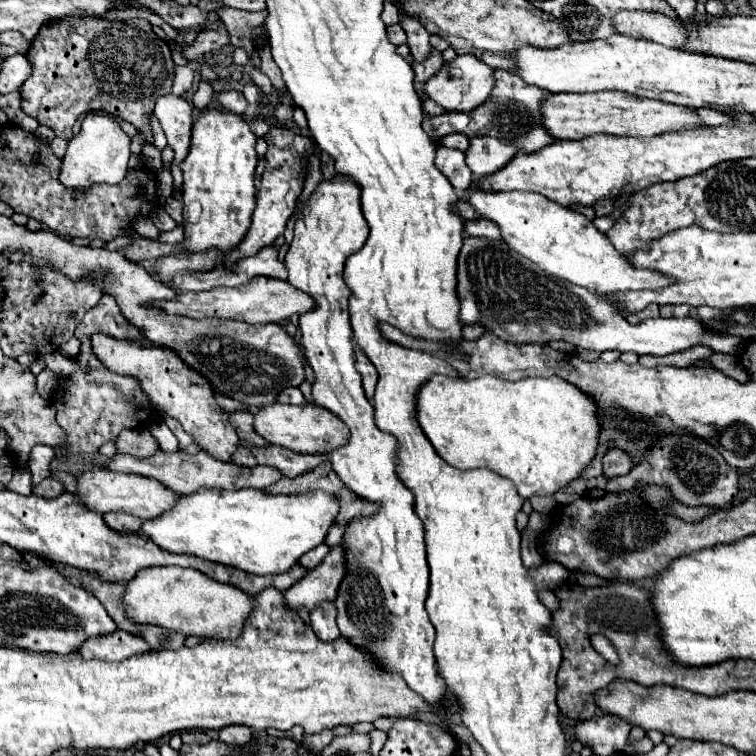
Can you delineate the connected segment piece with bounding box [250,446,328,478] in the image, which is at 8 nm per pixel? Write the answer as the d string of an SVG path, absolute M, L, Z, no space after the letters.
M250 446L250 450L254 452L258 464L272 466L288 478L302 476L302 474L318 468L320 464L328 462L328 456L324 456L324 454L300 454L300 452L282 448L282 446L266 446L266 448Z

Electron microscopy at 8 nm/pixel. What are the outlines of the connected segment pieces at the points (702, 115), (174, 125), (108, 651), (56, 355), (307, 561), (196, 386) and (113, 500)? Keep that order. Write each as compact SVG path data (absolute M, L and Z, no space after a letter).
M700 108L696 110L696 113L698 115L698 118L704 121L704 123L709 126L732 124L733 122L733 119L727 114L713 109Z
M166 94L156 100L154 108L156 118L162 124L162 130L168 138L168 146L174 150L174 162L180 164L186 158L190 148L190 130L192 130L192 104L180 96Z
M116 630L112 634L94 636L94 638L84 640L78 652L82 658L100 658L106 662L120 662L132 654L140 654L146 650L150 650L146 640L138 636L130 636L128 632Z
M52 352L52 354L46 354L46 356L40 356L40 360L46 364L48 370L52 370L54 374L62 374L62 376L68 376L72 370L74 370L74 362L66 356L62 356L60 352Z
M320 544L320 546L316 546L314 550L306 552L306 556L300 558L300 564L302 564L306 570L312 570L312 568L316 568L316 566L324 560L324 556L326 556L328 552L330 552L330 548L328 548L326 544Z
M94 334L92 336L92 348L94 354L110 368L112 372L126 374L126 376L138 376L142 390L150 396L152 404L164 414L174 416L182 428L198 440L202 450L210 452L212 456L222 462L230 462L232 454L238 448L238 434L234 426L228 420L228 414L218 406L214 400L214 392L210 384L198 376L198 372L188 370L180 358L176 358L176 352L170 348L144 348L142 344L130 344L126 340L114 340L108 334Z
M94 468L88 472L82 472L76 478L76 492L74 496L88 508L96 510L98 514L106 512L128 512L132 516L138 516L142 520L160 516L170 504L174 504L176 492L162 486L160 482L136 474L120 474L120 472L108 472L104 468Z

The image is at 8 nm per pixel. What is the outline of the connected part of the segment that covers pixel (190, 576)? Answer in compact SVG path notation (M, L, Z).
M162 566L140 570L126 584L120 606L124 608L126 618L136 624L154 624L186 636L196 634L202 638L232 640L242 630L244 618L250 614L252 600L246 592L230 584L210 580L198 570Z

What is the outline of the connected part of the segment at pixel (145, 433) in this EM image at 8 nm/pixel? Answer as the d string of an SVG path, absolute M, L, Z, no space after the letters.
M146 428L120 432L116 446L118 446L118 452L126 452L126 454L132 454L132 456L142 456L142 458L152 456L154 452L158 452L158 440Z

